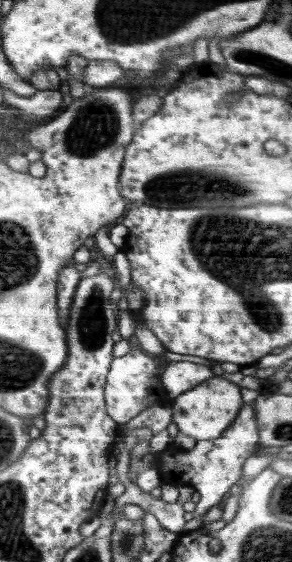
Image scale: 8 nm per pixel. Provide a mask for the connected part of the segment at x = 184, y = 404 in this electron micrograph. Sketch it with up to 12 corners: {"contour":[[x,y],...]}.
{"contour":[[227,379],[174,399],[178,433],[221,438],[239,417],[241,395]]}

